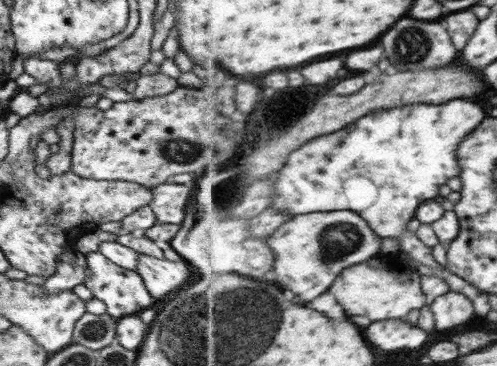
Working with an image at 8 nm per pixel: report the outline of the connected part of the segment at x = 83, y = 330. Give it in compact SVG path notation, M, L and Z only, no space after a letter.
M85 312L75 324L72 339L76 344L92 350L103 349L116 337L117 322L107 312L101 315Z

